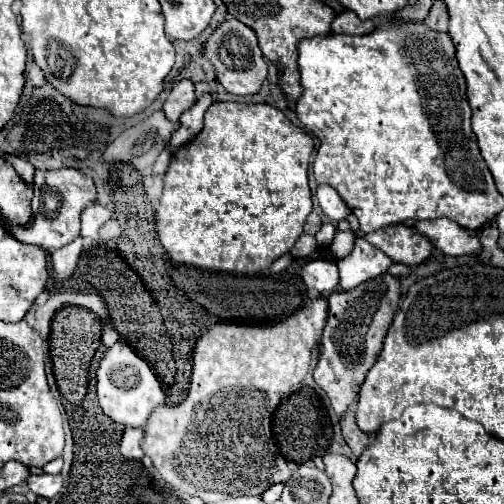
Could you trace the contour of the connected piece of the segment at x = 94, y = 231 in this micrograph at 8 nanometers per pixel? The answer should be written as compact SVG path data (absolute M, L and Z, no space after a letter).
M91 203L81 213L81 237L89 237L93 241L99 239L99 229L111 219L111 211L99 203Z

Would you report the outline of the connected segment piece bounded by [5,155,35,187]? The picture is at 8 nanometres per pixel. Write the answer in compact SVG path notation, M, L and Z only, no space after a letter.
M5 155L5 159L11 161L11 165L15 167L15 171L19 173L19 177L23 177L25 185L33 187L33 173L35 173L33 165L27 163L27 161L23 161L23 159L19 159L19 157L15 157L15 155Z

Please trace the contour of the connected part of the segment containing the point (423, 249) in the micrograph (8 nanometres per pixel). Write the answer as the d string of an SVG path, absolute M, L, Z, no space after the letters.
M403 223L373 231L365 237L383 253L387 253L395 263L403 263L409 267L421 265L433 253L433 243L427 237L421 237L417 229Z

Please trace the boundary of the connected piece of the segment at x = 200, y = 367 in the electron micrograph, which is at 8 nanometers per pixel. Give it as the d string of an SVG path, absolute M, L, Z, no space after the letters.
M317 299L311 303L309 315L305 311L299 311L285 317L273 327L217 323L199 335L187 399L177 407L159 405L149 415L141 441L143 453L151 457L157 473L165 483L177 491L213 503L243 493L261 495L267 487L289 481L291 471L287 467L287 461L273 441L271 415L285 397L301 387L301 381L311 367L311 351L319 345L325 313L325 299Z

